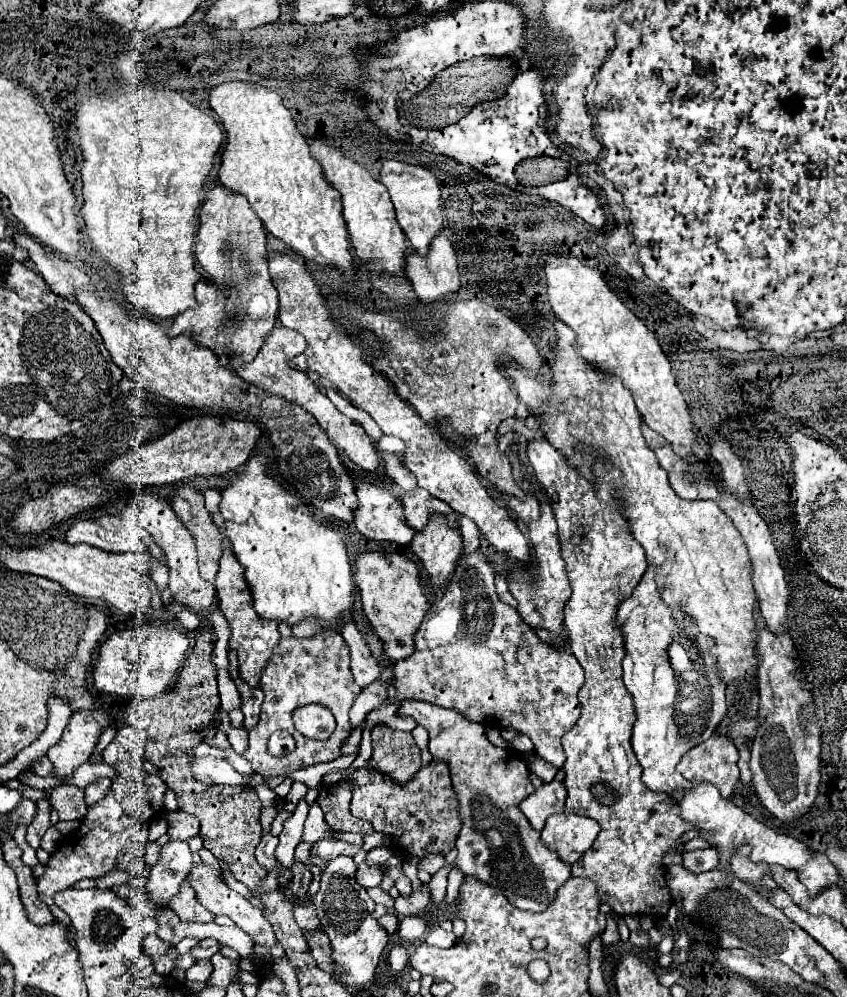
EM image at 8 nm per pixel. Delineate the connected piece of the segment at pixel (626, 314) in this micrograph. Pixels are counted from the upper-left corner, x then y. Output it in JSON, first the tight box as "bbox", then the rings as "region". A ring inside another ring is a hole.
{"bbox":[543,255,695,457],"region":[[[547,255],[545,257],[545,267],[543,267],[545,279],[547,279],[547,301],[553,309],[553,313],[575,331],[575,343],[577,343],[577,351],[579,355],[595,365],[597,369],[605,371],[607,375],[617,375],[621,377],[625,389],[629,389],[633,393],[637,411],[643,415],[645,423],[657,431],[661,437],[665,437],[671,445],[673,451],[679,457],[691,455],[691,443],[695,441],[695,433],[693,433],[693,425],[691,425],[691,417],[689,417],[689,409],[687,403],[681,395],[681,391],[675,385],[675,377],[671,373],[671,365],[669,365],[669,357],[663,353],[661,345],[657,343],[657,339],[647,331],[645,323],[633,315],[633,311],[629,311],[623,301],[617,297],[615,291],[611,291],[603,279],[603,275],[597,269],[591,269],[587,265],[581,263],[581,259],[573,257],[573,255]]]}

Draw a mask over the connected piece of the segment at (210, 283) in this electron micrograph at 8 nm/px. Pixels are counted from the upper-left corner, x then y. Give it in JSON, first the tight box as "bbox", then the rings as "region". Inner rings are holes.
{"bbox":[169,183,279,361],"region":[[[215,183],[199,209],[195,255],[205,277],[195,285],[197,307],[179,313],[169,335],[175,337],[193,331],[197,343],[213,349],[215,355],[241,353],[245,361],[253,361],[265,335],[275,327],[279,313],[277,289],[269,277],[265,251],[265,229],[261,219],[251,211],[247,197]],[[221,321],[231,323],[225,325]]]}

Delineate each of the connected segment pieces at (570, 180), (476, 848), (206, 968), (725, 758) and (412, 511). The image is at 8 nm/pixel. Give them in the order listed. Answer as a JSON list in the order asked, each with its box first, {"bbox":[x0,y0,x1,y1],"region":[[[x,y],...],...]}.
[{"bbox":[519,175,605,227],"region":[[[570,175],[563,181],[545,186],[521,186],[519,190],[545,197],[549,201],[557,201],[563,207],[567,207],[569,211],[573,211],[575,215],[583,217],[583,221],[587,221],[593,227],[603,227],[605,225],[605,211],[599,203],[599,195],[589,191],[575,175]]]},{"bbox":[397,699,571,911],"region":[[[405,699],[401,701],[401,707],[397,711],[399,715],[409,715],[413,717],[419,725],[423,725],[429,731],[429,751],[435,761],[445,761],[451,771],[451,781],[453,789],[459,797],[459,817],[461,817],[461,833],[457,837],[457,867],[469,875],[477,877],[479,881],[485,881],[485,885],[493,885],[495,889],[501,889],[501,893],[509,899],[511,905],[517,905],[517,909],[523,911],[545,911],[551,901],[557,895],[557,889],[565,885],[571,873],[571,865],[563,863],[553,851],[549,851],[541,841],[539,841],[539,831],[535,831],[525,815],[517,809],[517,803],[521,803],[527,795],[535,791],[535,787],[529,781],[529,769],[523,757],[513,751],[499,749],[487,741],[485,727],[465,721],[461,713],[455,709],[443,709],[431,703],[415,701],[415,699]]]},{"bbox":[185,959,213,981],"region":[[[205,959],[205,961],[197,961],[193,967],[189,967],[185,971],[185,975],[189,981],[207,981],[211,971],[213,971],[213,965],[209,959]]]},{"bbox":[677,737,739,797],"region":[[[709,737],[697,747],[689,749],[677,763],[677,771],[687,781],[713,783],[721,797],[729,797],[739,779],[737,749],[725,737]]]},{"bbox":[401,487,459,529],"region":[[[417,487],[413,493],[405,493],[401,499],[403,511],[405,511],[405,519],[413,529],[421,529],[427,525],[427,519],[431,513],[443,513],[449,519],[449,525],[453,529],[459,529],[459,523],[453,515],[453,511],[449,509],[447,503],[443,503],[441,499],[433,499],[433,495],[425,493],[425,489]]]}]

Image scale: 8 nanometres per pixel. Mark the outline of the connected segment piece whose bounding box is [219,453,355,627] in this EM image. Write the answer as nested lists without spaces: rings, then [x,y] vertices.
[[[251,455],[237,477],[227,483],[227,487],[221,491],[219,513],[225,521],[225,535],[233,545],[235,557],[245,567],[245,579],[251,587],[255,611],[259,617],[287,621],[293,625],[303,617],[317,615],[325,621],[327,627],[339,623],[339,619],[351,617],[355,583],[351,577],[351,565],[343,539],[333,529],[325,529],[321,523],[317,523],[313,519],[311,507],[299,501],[271,477],[267,455]]]

